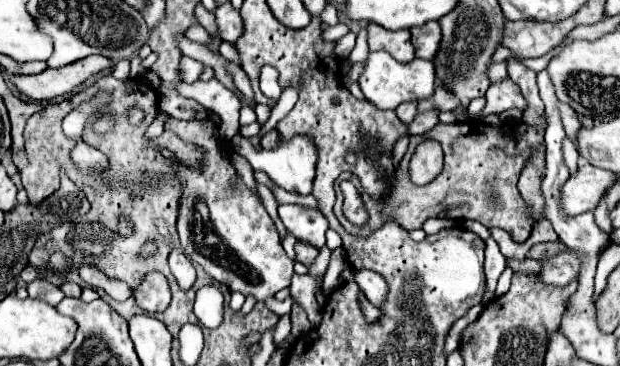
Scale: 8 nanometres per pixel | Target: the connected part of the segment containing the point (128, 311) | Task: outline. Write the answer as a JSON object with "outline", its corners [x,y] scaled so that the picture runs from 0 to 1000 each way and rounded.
{"outline":[[[156,790],[160,795],[160,806],[163,806],[163,817],[166,822],[173,822],[185,850],[192,850],[202,872],[208,872],[208,866],[215,866],[218,855],[227,855],[227,844],[221,839],[221,828],[218,828],[218,811],[208,811],[205,822],[198,822],[198,828],[192,828],[192,822],[182,822],[166,790]]]}

